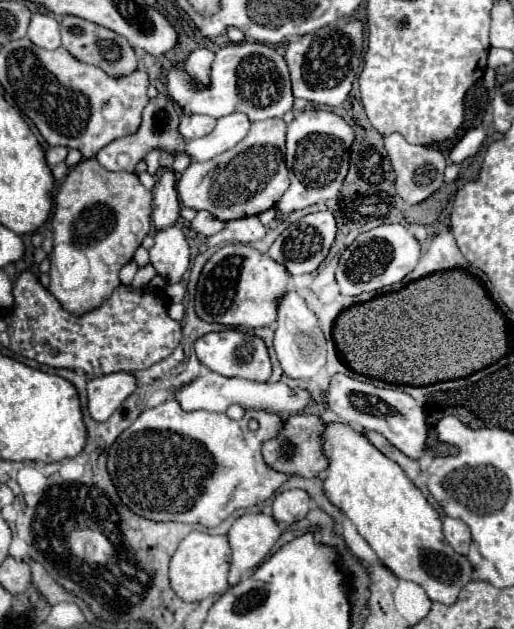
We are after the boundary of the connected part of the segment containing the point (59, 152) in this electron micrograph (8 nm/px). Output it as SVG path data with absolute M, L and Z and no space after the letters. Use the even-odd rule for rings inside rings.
M52 146L52 148L46 152L46 162L48 162L48 166L54 168L58 162L62 162L62 160L66 158L66 154L68 154L68 148L64 148L64 146Z

